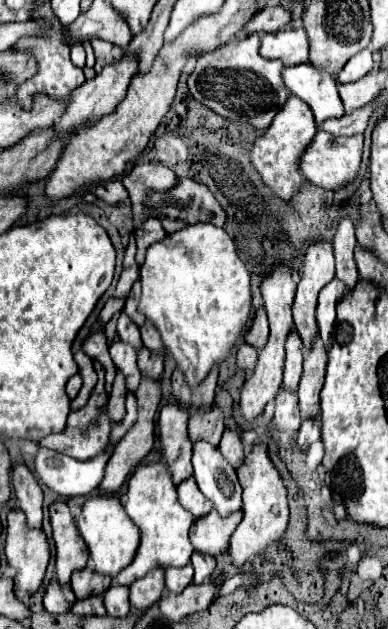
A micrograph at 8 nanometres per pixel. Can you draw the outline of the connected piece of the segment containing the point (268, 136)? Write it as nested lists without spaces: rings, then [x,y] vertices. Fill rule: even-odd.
[[[290,96],[286,100],[286,104],[282,106],[282,110],[274,116],[270,128],[258,136],[248,152],[250,164],[256,168],[256,172],[260,174],[262,182],[270,188],[270,192],[280,198],[282,202],[290,202],[294,198],[294,194],[302,188],[302,184],[306,182],[306,176],[300,172],[300,158],[306,152],[308,144],[312,142],[312,138],[316,136],[318,128],[312,116],[312,110],[308,104],[304,104],[300,98]]]

